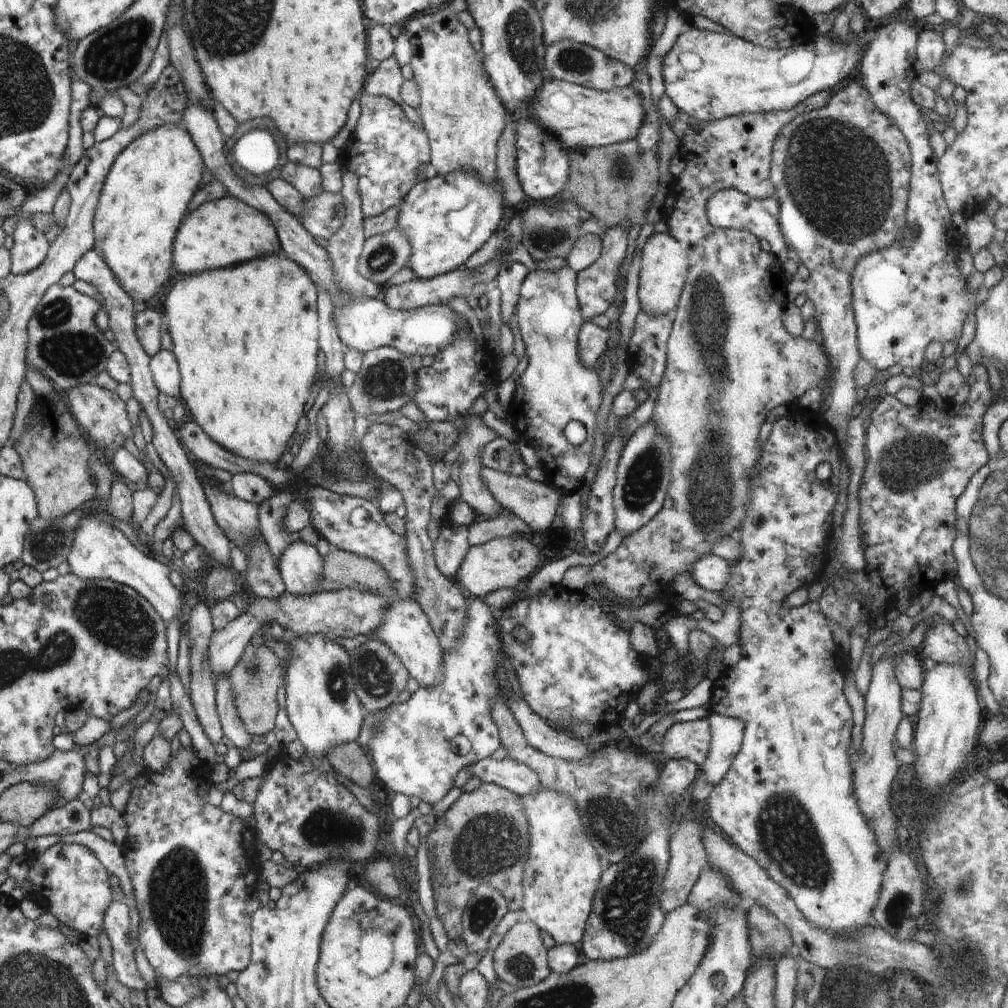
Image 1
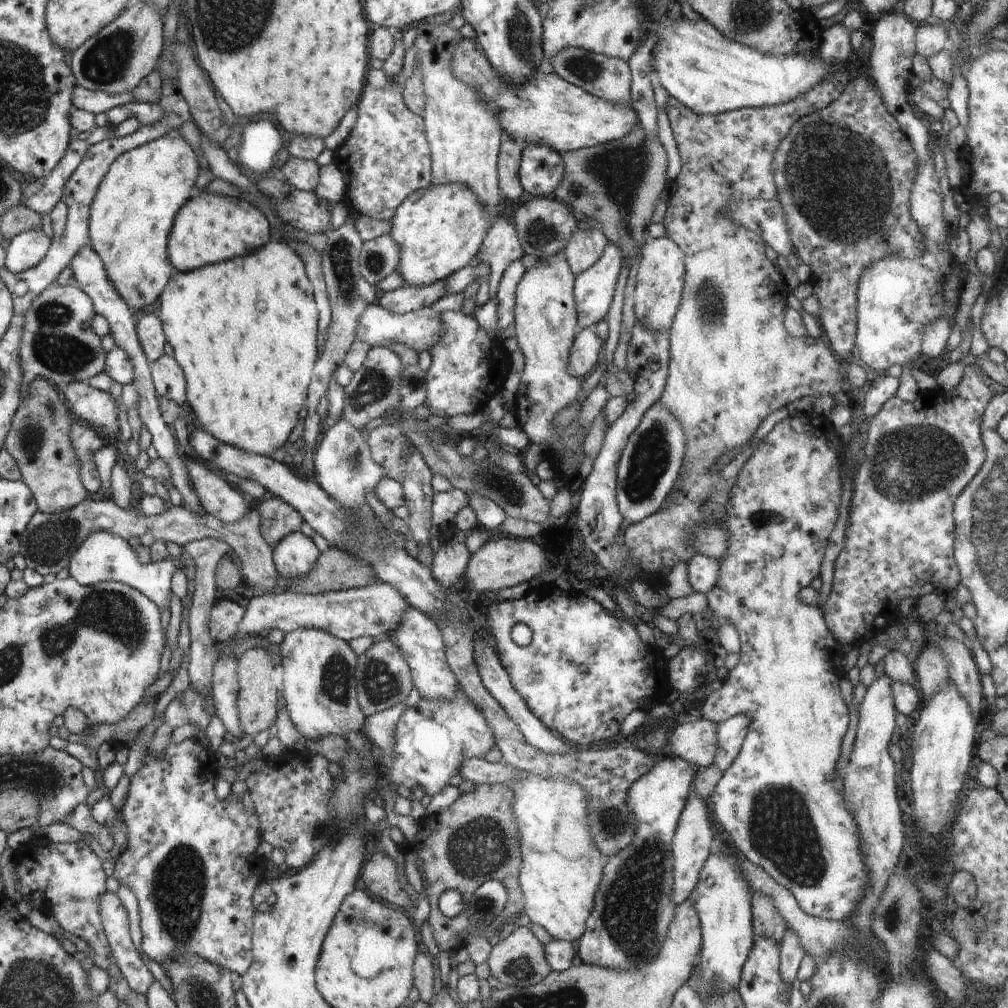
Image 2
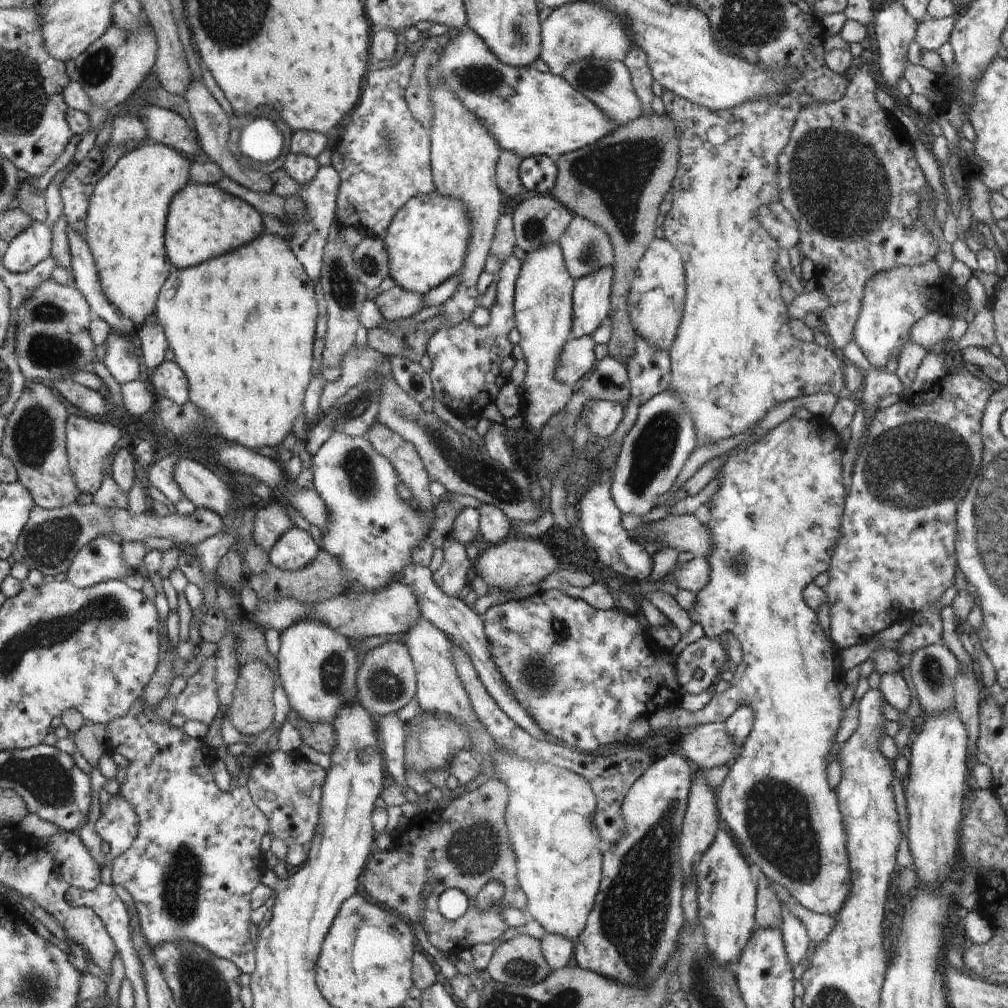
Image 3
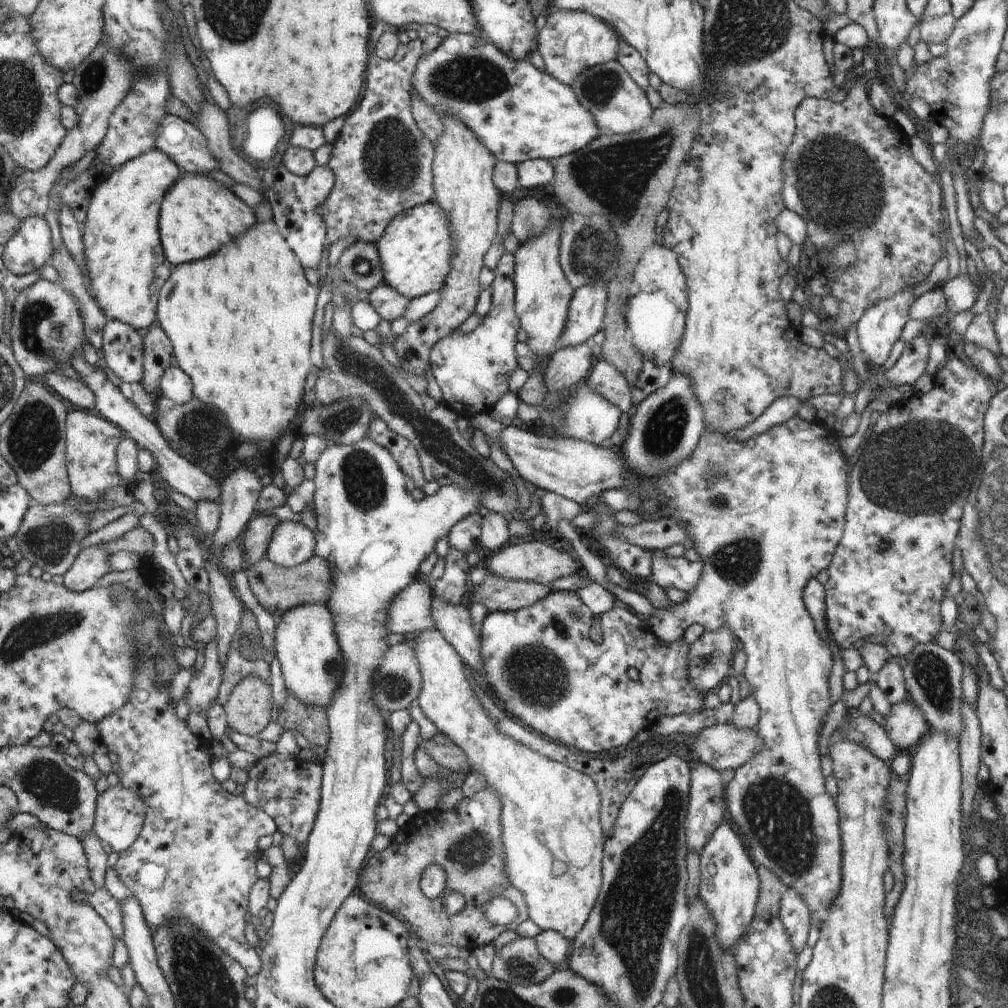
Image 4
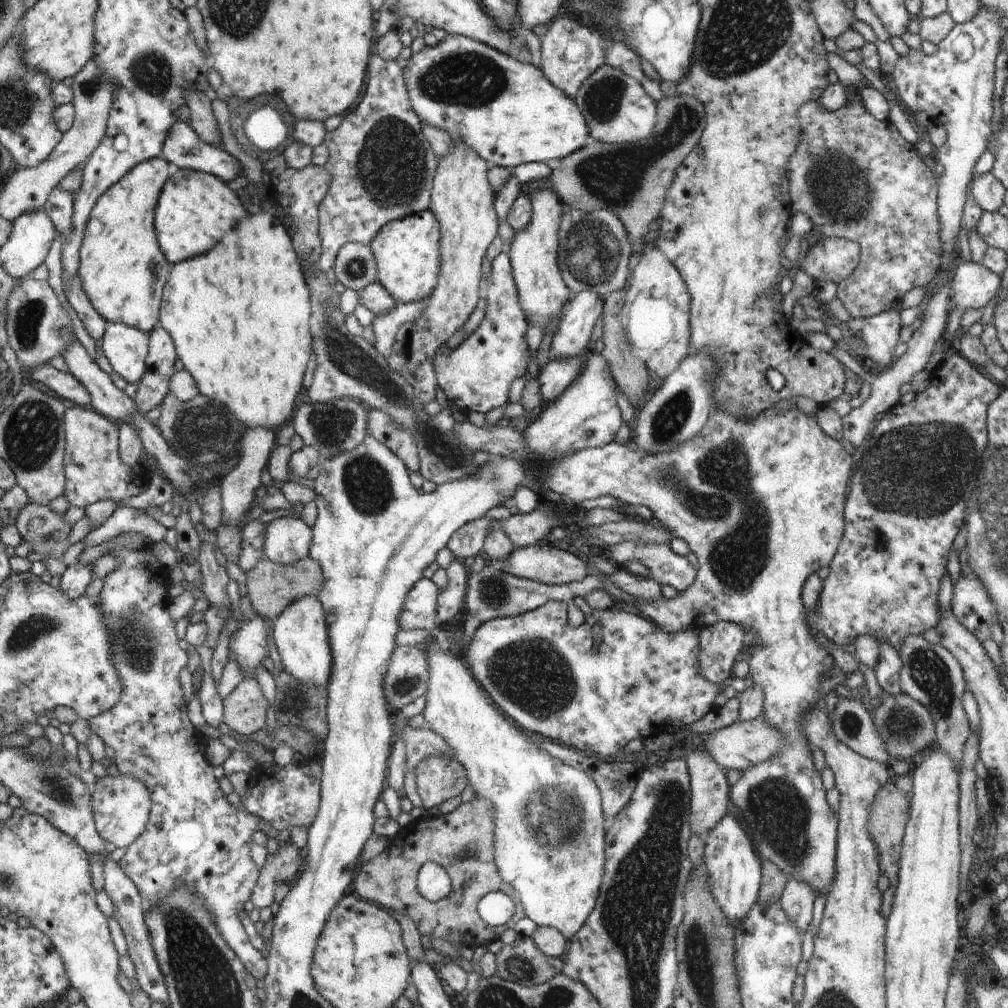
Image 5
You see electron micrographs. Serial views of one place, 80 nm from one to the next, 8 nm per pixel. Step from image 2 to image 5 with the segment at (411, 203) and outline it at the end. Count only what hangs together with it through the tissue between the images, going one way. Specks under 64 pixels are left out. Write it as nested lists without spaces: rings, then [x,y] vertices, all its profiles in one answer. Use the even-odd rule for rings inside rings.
[[[429,210],[391,221],[370,242],[376,260],[377,282],[401,304],[430,298],[440,278],[439,225]]]

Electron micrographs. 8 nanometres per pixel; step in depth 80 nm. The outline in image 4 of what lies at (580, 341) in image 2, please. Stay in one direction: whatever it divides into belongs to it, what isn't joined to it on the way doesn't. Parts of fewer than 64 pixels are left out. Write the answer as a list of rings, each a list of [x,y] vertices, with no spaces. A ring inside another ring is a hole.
[[[587,343],[560,348],[550,356],[544,385],[561,393],[566,388],[584,382],[594,364],[591,346]]]

